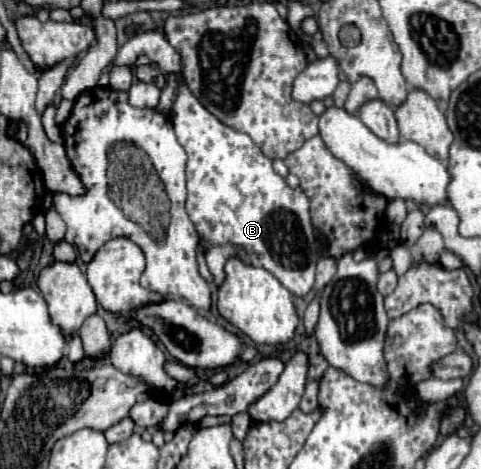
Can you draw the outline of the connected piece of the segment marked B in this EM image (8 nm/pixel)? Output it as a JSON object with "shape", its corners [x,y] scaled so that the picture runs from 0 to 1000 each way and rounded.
{"shape":[[[297,66],[285,70],[277,79],[268,79],[268,87],[247,104],[247,113],[239,117],[239,126],[214,147],[202,186],[227,186],[227,156],[235,143],[256,143],[256,139],[277,139],[281,126],[289,117],[306,117],[318,134],[326,134],[326,143],[335,151],[364,151],[372,160],[372,190],[368,190],[368,211],[360,220],[356,232],[356,262],[364,271],[364,288],[368,301],[385,313],[389,322],[389,454],[397,463],[397,471],[405,475],[405,488],[418,505],[418,527],[426,531],[426,552],[430,552],[430,569],[443,586],[443,603],[447,612],[459,612],[459,603],[468,599],[468,561],[480,548],[497,548],[505,561],[526,565],[526,569],[547,569],[555,574],[563,586],[572,586],[588,612],[597,612],[605,620],[605,629],[613,633],[634,633],[655,603],[655,569],[659,569],[659,552],[663,552],[663,518],[655,510],[655,493],[647,480],[647,463],[642,463],[642,424],[630,412],[626,399],[601,399],[597,386],[572,369],[563,339],[555,339],[543,318],[522,301],[518,288],[459,262],[447,245],[439,245],[418,220],[414,211],[393,194],[393,186],[385,186],[385,173],[376,168],[376,126],[368,117],[368,109],[347,92],[343,75],[331,66]]]}

